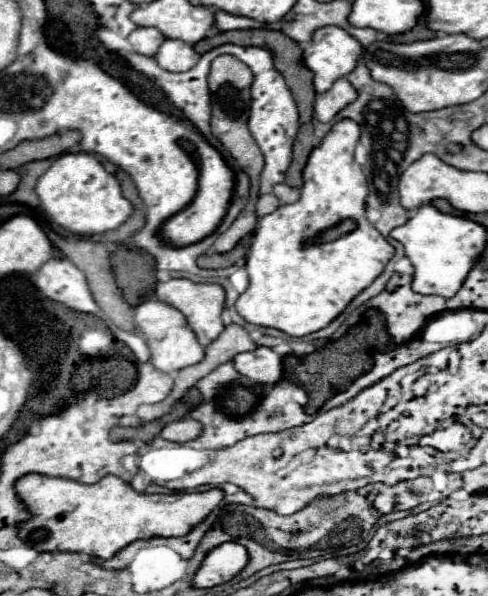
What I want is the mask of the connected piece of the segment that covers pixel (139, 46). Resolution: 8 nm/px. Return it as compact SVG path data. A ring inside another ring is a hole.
M138 27L136 31L130 33L128 37L132 49L140 55L150 55L154 57L156 51L160 49L160 45L166 41L164 35L160 35L160 31L156 31L154 27Z

